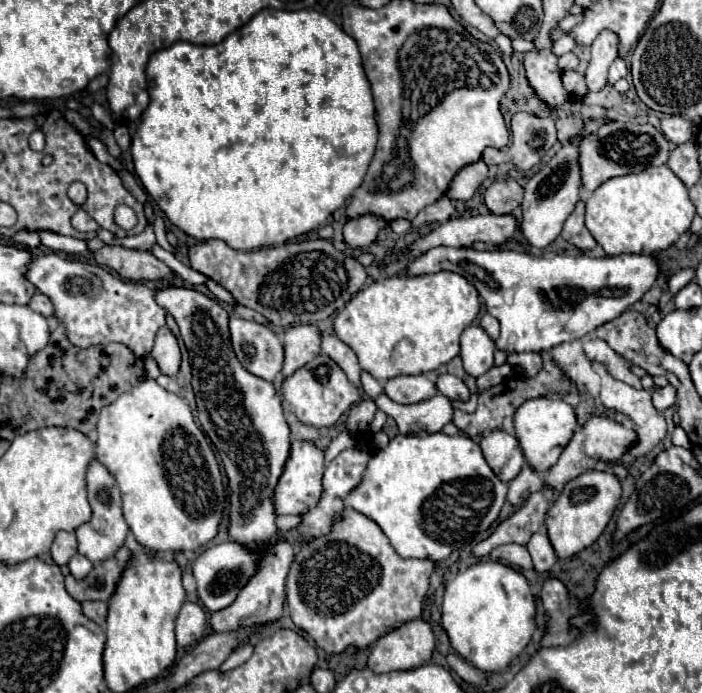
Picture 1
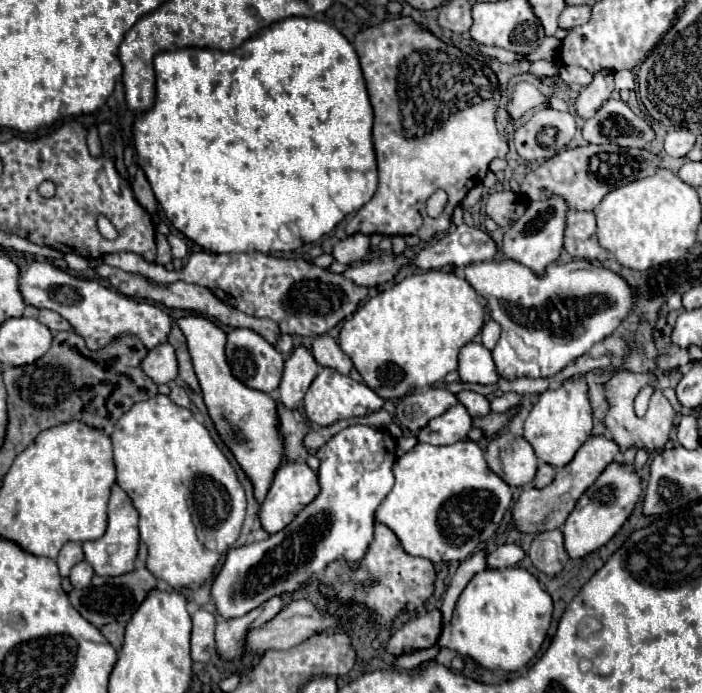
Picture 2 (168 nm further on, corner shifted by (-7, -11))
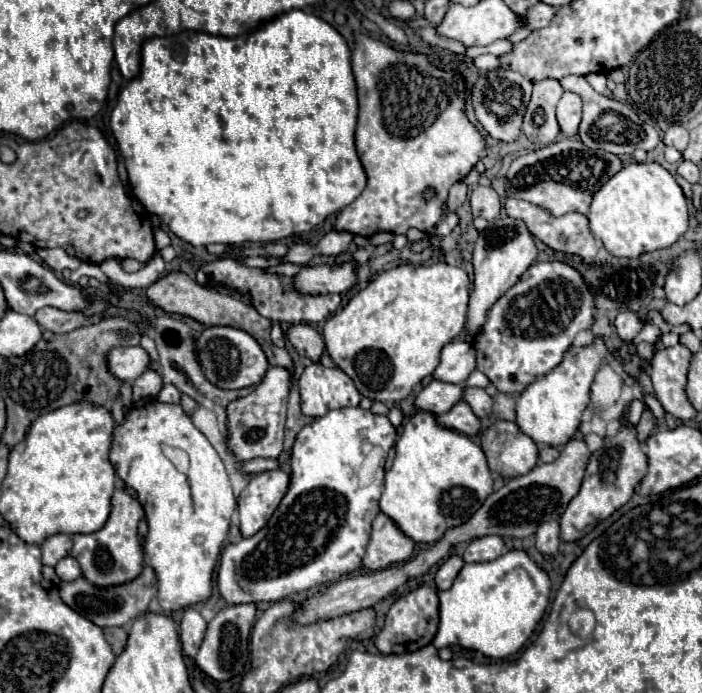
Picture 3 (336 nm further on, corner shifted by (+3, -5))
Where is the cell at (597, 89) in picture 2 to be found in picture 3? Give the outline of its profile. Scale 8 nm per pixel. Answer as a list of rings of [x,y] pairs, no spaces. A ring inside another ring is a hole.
[[[566,91],[558,103],[556,115],[558,115],[558,123],[560,129],[566,135],[574,135],[578,131],[578,123],[580,123],[580,113],[582,113],[582,97],[576,93]]]

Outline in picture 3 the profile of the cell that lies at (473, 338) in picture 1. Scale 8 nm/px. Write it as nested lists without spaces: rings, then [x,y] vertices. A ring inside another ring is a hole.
[[[450,341],[442,349],[440,365],[434,371],[434,379],[446,383],[464,383],[476,369],[476,353],[468,341]]]

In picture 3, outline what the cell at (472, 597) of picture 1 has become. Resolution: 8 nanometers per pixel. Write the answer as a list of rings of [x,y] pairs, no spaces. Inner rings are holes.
[[[514,549],[496,561],[466,563],[454,585],[438,593],[438,597],[440,625],[432,641],[436,649],[458,641],[458,645],[480,651],[486,657],[506,659],[526,645],[534,625],[542,619],[550,601],[550,579],[524,551]]]

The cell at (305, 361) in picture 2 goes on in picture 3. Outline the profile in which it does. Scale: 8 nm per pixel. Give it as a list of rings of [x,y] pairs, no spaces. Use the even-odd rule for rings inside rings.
[[[270,367],[264,381],[246,397],[228,405],[230,435],[226,445],[234,451],[238,461],[250,461],[254,457],[278,457],[282,453],[286,403],[292,385],[292,373],[286,367]]]

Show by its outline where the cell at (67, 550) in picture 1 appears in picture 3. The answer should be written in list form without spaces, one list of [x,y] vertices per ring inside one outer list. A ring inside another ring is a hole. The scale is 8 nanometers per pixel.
[[[60,533],[52,535],[40,545],[40,549],[42,549],[42,563],[54,567],[60,559],[64,559],[70,553],[72,537],[70,535],[60,535]]]

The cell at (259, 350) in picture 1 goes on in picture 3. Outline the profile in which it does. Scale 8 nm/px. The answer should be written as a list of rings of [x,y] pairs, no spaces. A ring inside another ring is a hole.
[[[234,327],[204,329],[198,337],[198,357],[200,357],[200,367],[204,369],[208,381],[220,385],[220,389],[242,389],[258,385],[270,367],[258,341],[246,331]]]

